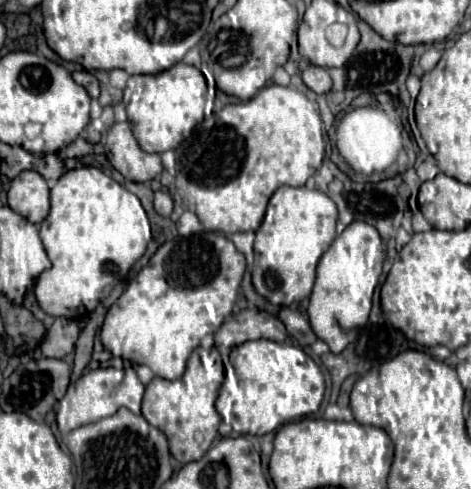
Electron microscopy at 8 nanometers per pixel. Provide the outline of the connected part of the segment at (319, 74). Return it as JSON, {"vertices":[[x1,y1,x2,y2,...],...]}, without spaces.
{"vertices":[[309,66,301,74,301,78,315,94,327,94,331,90,331,76,329,76,329,70,325,70,325,68]]}

